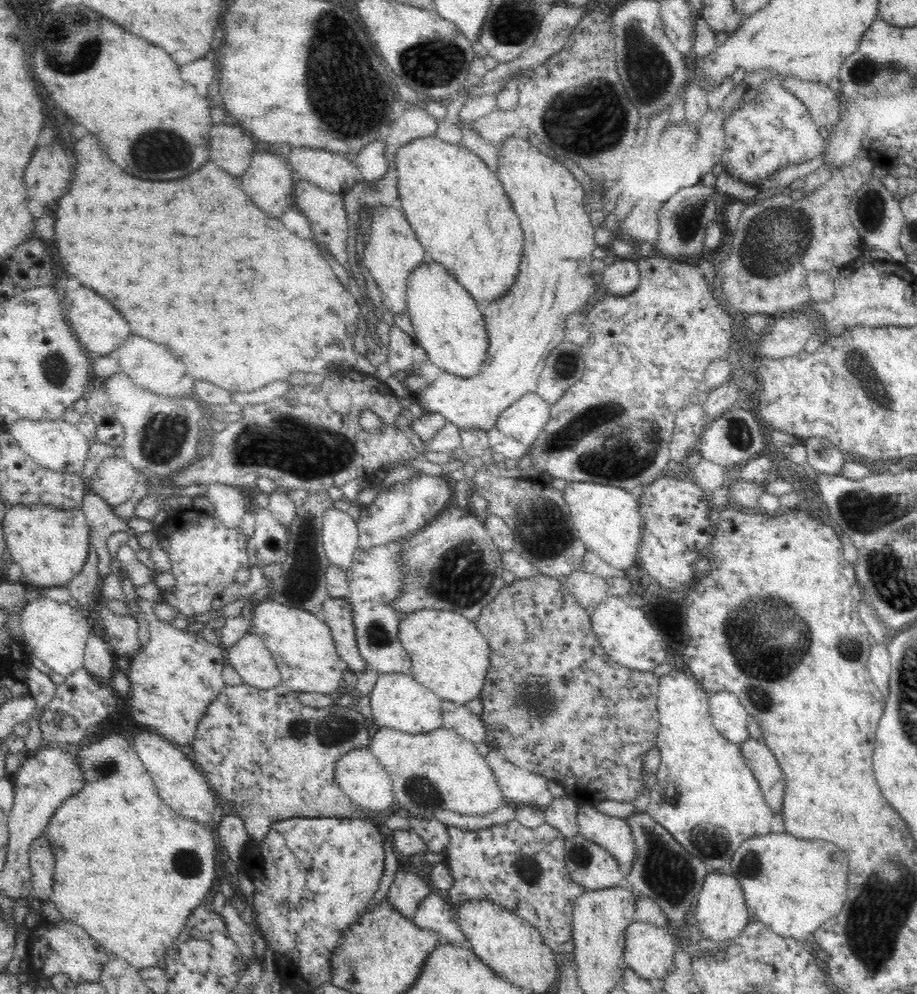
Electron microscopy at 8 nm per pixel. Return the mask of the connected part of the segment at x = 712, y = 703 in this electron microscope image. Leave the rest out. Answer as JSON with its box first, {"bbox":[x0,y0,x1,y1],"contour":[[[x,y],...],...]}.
{"bbox":[708,692,750,744],"contour":[[[709,692],[708,711],[713,724],[726,740],[742,744],[750,738],[748,714],[740,699],[730,692]]]}

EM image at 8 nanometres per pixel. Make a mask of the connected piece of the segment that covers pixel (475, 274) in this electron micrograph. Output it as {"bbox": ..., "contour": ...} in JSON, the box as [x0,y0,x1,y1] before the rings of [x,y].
{"bbox":[394,133,524,306],"contour":[[[452,133],[424,136],[402,144],[396,152],[394,165],[398,175],[398,205],[428,258],[448,268],[448,272],[454,274],[460,284],[464,284],[472,298],[484,306],[486,302],[502,298],[518,276],[524,234],[505,188],[500,184],[500,179],[496,178],[497,174],[492,174],[492,170],[488,170],[489,166],[464,147]]]}

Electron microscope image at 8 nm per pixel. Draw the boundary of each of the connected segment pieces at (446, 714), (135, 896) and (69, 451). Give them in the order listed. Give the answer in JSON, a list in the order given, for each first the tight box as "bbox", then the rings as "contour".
[{"bbox":[442,704,487,747],"contour":[[[450,704],[450,708],[442,708],[442,722],[447,729],[455,730],[481,747],[487,747],[484,721],[480,720],[476,713],[470,712],[466,706]]]},{"bbox":[46,727,227,976],"contour":[[[105,727],[72,749],[88,784],[84,784],[84,792],[80,790],[66,798],[48,824],[46,838],[56,858],[53,904],[62,912],[63,920],[68,918],[81,927],[111,958],[124,958],[126,963],[151,976],[175,946],[190,912],[198,904],[218,901],[226,894],[223,873],[227,866],[220,857],[221,846],[213,830],[194,820],[180,818],[180,814],[174,818],[166,814],[174,811],[164,808],[166,804],[132,749],[126,731]]]},{"bbox":[5,418,94,474],"contour":[[[24,418],[24,420],[18,420],[12,427],[8,428],[10,428],[10,430],[5,430],[5,433],[10,432],[11,439],[18,447],[20,447],[37,464],[55,472],[80,474],[87,462],[86,458],[89,456],[88,452],[91,447],[94,446],[91,443],[89,435],[86,433],[87,429],[84,421],[71,422],[67,419],[34,421],[32,419]]]}]

